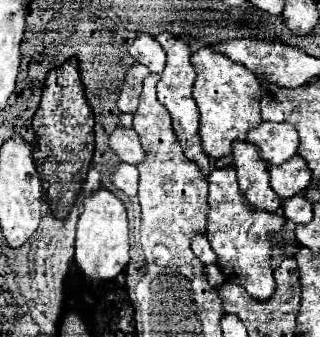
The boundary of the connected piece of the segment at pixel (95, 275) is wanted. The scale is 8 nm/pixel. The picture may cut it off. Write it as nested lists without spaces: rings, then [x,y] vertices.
[[[99,189],[85,197],[85,207],[77,223],[77,241],[75,241],[75,263],[85,277],[85,281],[97,289],[105,281],[113,281],[129,265],[129,237],[127,237],[127,213],[123,203],[109,193]]]

